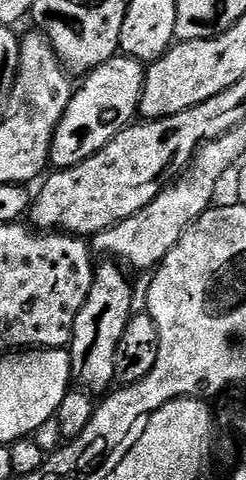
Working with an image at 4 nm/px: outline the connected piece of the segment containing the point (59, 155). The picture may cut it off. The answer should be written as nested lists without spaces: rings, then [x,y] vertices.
[[[118,54],[84,77],[85,88],[78,92],[76,89],[57,127],[57,133],[53,135],[51,164],[54,169],[70,168],[99,154],[107,142],[111,142],[138,119],[146,71],[142,61]]]

